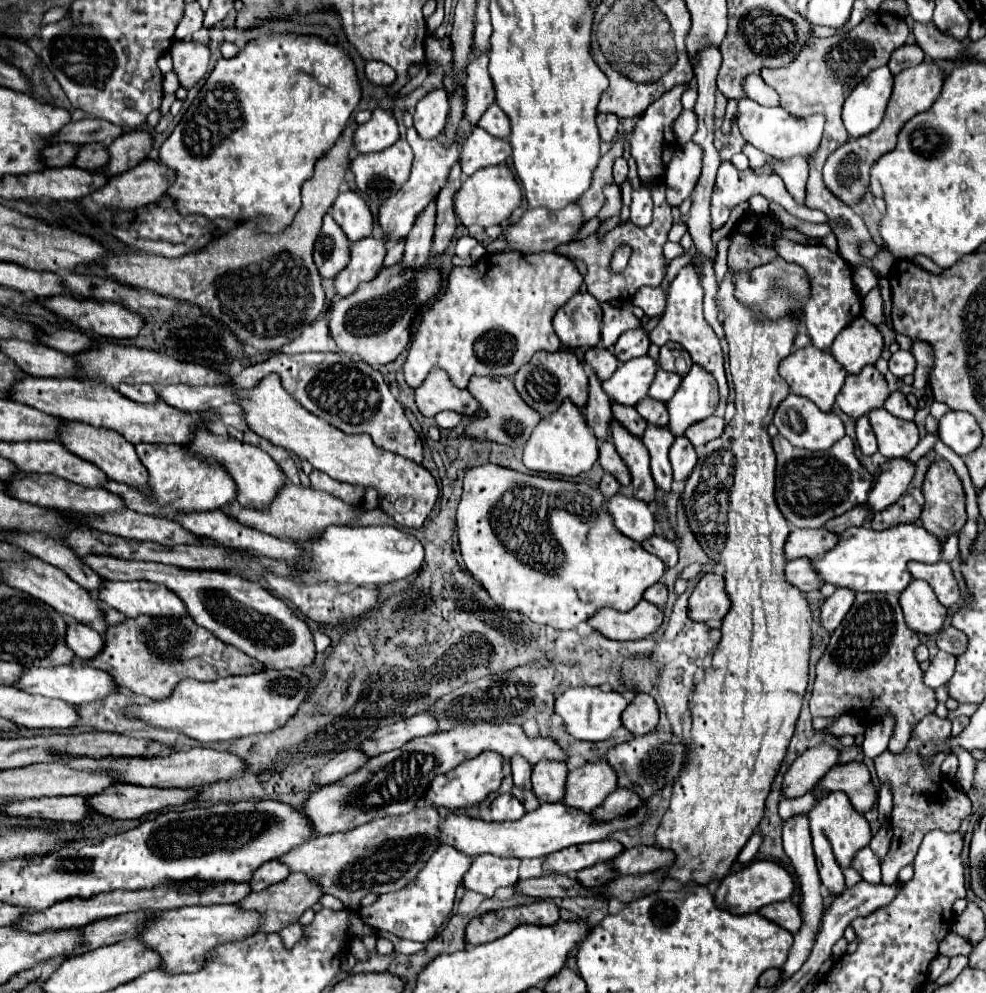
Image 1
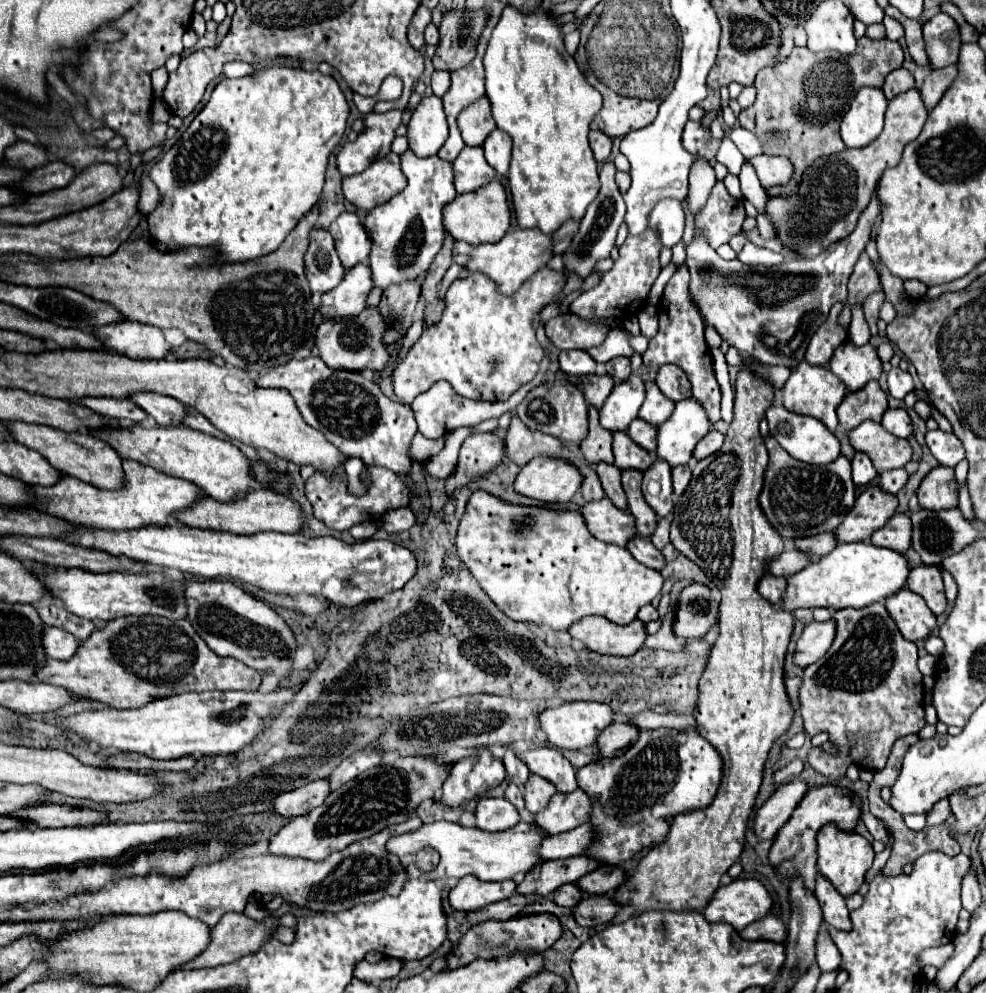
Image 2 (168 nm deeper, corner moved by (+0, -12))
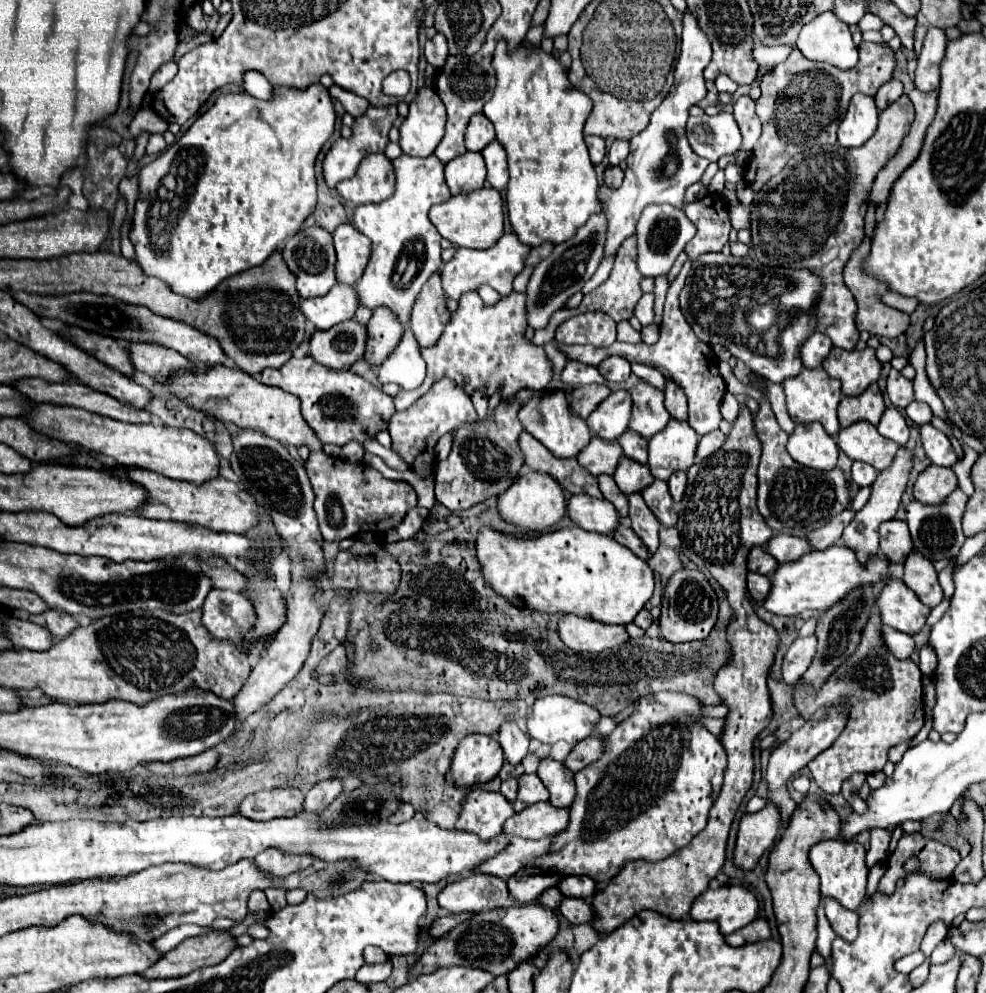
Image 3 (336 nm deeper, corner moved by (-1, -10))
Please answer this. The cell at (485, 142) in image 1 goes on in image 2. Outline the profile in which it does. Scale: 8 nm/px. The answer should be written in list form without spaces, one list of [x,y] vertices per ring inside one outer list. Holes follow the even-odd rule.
[[[466,146],[458,154],[458,158],[452,162],[452,170],[454,170],[454,188],[458,194],[474,192],[496,178],[496,172],[486,162],[484,152],[472,146]]]

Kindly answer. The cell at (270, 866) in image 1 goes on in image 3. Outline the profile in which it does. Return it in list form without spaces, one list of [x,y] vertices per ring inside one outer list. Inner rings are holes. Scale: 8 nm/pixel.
[[[267,888],[265,890],[265,894],[267,894],[267,900],[269,900],[269,904],[271,904],[271,910],[281,910],[287,902],[285,902],[285,890],[277,890],[277,888]]]

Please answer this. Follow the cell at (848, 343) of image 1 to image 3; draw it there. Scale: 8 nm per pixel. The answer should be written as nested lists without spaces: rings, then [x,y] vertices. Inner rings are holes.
[[[869,346],[865,350],[833,348],[831,356],[827,356],[827,362],[823,362],[823,368],[825,366],[831,378],[841,380],[847,396],[861,394],[869,384],[877,382],[881,374],[881,362],[877,360],[875,350]]]

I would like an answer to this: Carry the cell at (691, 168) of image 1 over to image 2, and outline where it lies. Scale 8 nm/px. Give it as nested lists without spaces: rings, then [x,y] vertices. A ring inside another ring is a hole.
[[[660,200],[648,216],[648,228],[658,232],[660,246],[672,248],[682,240],[684,210],[678,200]]]

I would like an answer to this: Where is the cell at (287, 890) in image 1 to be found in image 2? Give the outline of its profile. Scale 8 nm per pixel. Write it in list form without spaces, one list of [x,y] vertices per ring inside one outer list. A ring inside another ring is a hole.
[[[234,912],[224,914],[220,918],[220,922],[210,930],[210,944],[206,946],[206,950],[200,956],[192,958],[190,962],[182,964],[180,968],[182,970],[194,970],[194,968],[210,968],[210,966],[220,966],[220,964],[234,962],[234,960],[238,960],[246,954],[256,952],[262,946],[262,942],[272,938],[274,928],[278,928],[278,920],[272,920],[272,918],[268,918],[264,922],[254,922],[254,920],[246,918],[244,914],[234,914]]]

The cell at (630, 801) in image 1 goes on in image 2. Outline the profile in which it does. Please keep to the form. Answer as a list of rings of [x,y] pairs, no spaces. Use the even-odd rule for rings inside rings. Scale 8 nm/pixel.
[[[582,824],[580,828],[548,836],[542,840],[538,856],[542,860],[556,860],[556,858],[568,858],[568,856],[578,856],[586,850],[586,844],[594,838],[594,828],[590,824]]]

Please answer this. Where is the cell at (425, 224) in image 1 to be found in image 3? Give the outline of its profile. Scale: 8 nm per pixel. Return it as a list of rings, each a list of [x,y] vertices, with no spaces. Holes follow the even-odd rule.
[[[385,306],[375,308],[369,324],[367,324],[367,350],[365,350],[365,360],[371,364],[381,364],[387,360],[387,356],[395,350],[399,344],[399,338],[403,336],[403,324],[391,310]]]

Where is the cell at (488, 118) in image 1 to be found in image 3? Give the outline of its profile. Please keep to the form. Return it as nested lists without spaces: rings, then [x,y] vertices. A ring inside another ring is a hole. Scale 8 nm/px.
[[[493,140],[483,148],[483,158],[487,164],[487,182],[503,190],[509,180],[509,170],[507,170],[507,154],[503,154],[503,146],[499,146],[499,140]]]

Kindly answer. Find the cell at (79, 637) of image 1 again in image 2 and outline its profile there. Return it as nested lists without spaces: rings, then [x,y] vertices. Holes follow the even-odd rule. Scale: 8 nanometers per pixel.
[[[44,628],[42,648],[44,648],[46,656],[50,656],[50,658],[68,660],[78,650],[78,644],[80,642],[62,628]]]

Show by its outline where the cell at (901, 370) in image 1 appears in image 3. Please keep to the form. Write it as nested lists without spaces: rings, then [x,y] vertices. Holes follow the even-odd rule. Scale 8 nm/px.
[[[891,368],[887,378],[887,394],[897,408],[905,408],[913,402],[913,382],[907,380],[899,370]]]

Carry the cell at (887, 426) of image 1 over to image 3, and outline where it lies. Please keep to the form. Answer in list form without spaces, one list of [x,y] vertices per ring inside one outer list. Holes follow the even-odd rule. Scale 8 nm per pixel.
[[[855,422],[847,428],[839,430],[837,446],[851,458],[871,464],[875,470],[885,470],[895,460],[897,450],[901,448],[897,442],[883,438],[875,426],[869,422]]]

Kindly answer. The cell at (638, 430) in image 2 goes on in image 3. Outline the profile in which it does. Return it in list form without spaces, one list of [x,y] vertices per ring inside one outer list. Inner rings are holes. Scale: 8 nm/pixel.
[[[627,430],[627,432],[623,432],[623,434],[617,438],[617,442],[621,444],[625,456],[629,456],[629,458],[641,462],[641,464],[647,462],[647,444],[649,444],[649,442],[647,442],[645,438],[639,438],[639,434],[631,434],[631,432]]]

